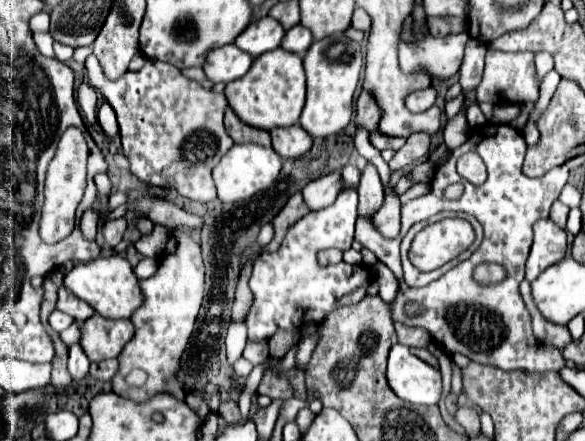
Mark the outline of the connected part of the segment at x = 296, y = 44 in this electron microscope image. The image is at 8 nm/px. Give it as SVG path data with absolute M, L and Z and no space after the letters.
M302 24L286 30L284 40L282 40L282 48L288 52L294 52L298 56L304 56L306 50L312 44L312 32L308 28L304 28Z

